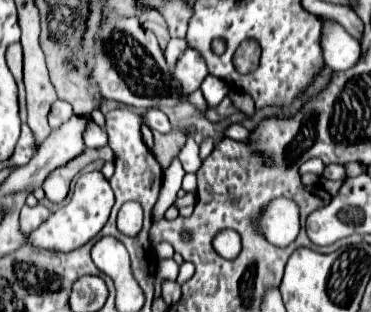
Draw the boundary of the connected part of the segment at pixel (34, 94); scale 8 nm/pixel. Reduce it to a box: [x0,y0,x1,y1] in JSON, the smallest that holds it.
[24,50,58,144]

